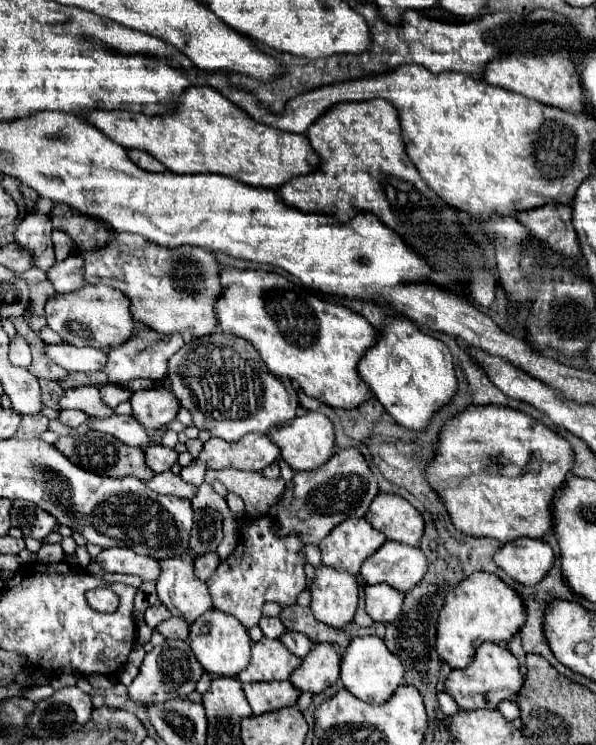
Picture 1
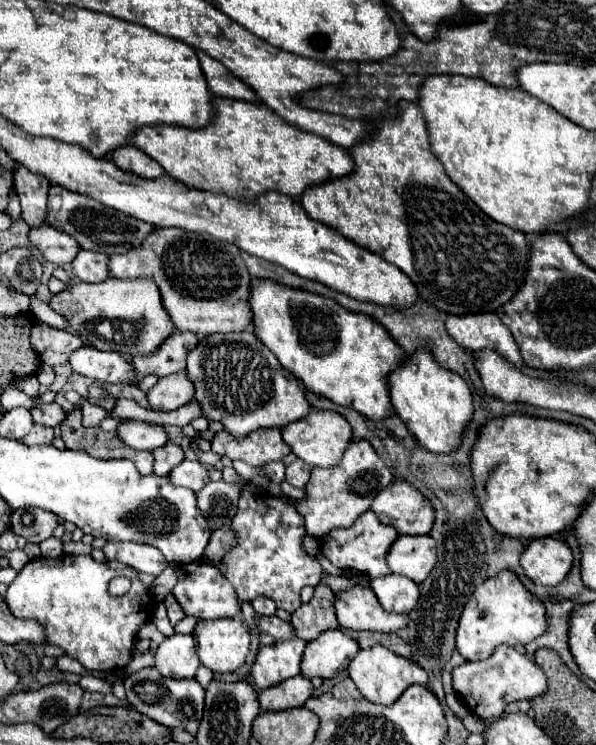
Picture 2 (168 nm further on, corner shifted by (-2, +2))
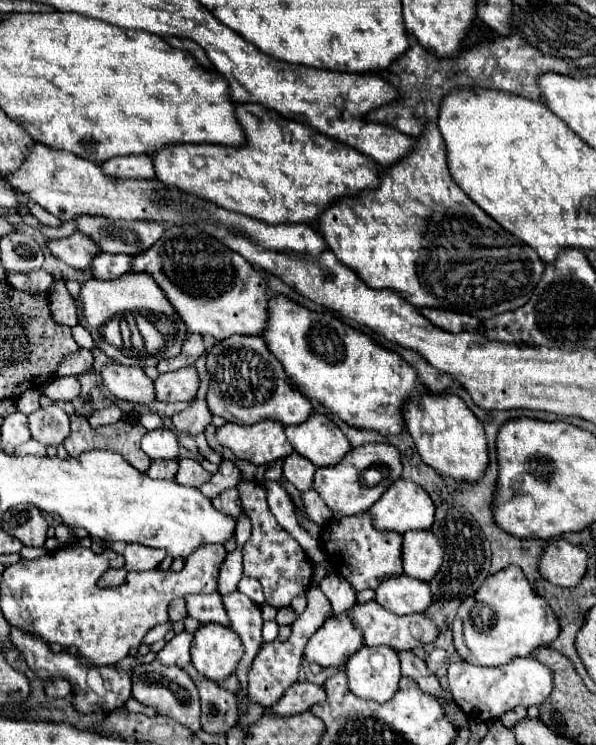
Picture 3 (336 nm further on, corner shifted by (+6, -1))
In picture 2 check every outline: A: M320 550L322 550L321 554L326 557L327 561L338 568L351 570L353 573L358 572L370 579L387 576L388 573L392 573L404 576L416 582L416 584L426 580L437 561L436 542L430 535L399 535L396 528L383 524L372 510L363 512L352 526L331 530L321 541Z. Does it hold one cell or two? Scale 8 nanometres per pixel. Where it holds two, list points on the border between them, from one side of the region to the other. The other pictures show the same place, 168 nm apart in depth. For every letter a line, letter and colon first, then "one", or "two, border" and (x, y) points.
A: two, border (398, 534), (387, 549), (384, 557), (389, 572)

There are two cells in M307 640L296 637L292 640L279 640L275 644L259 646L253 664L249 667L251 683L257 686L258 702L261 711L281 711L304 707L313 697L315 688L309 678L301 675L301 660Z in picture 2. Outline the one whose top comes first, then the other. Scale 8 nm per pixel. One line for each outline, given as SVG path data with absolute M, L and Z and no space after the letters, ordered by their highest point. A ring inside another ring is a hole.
M296 637L259 646L253 664L249 667L251 683L258 690L264 690L287 678L301 675L300 666L306 645L307 640Z
M297 675L264 690L258 690L261 711L281 711L304 707L315 688L309 678Z

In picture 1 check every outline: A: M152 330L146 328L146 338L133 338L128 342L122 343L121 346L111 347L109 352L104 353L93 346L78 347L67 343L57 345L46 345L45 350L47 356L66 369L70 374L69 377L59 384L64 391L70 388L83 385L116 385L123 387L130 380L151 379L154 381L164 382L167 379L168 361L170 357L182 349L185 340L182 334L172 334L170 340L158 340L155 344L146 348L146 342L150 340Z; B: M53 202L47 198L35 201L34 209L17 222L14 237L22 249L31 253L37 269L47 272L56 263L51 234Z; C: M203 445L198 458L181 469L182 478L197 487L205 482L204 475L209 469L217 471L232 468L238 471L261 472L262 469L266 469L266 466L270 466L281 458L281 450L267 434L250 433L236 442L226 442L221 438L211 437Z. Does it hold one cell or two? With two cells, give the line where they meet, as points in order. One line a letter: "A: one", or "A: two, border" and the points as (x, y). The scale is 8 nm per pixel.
A: two, border (107, 353), (106, 362), (100, 369), (93, 372), (70, 373)
B: one
C: one

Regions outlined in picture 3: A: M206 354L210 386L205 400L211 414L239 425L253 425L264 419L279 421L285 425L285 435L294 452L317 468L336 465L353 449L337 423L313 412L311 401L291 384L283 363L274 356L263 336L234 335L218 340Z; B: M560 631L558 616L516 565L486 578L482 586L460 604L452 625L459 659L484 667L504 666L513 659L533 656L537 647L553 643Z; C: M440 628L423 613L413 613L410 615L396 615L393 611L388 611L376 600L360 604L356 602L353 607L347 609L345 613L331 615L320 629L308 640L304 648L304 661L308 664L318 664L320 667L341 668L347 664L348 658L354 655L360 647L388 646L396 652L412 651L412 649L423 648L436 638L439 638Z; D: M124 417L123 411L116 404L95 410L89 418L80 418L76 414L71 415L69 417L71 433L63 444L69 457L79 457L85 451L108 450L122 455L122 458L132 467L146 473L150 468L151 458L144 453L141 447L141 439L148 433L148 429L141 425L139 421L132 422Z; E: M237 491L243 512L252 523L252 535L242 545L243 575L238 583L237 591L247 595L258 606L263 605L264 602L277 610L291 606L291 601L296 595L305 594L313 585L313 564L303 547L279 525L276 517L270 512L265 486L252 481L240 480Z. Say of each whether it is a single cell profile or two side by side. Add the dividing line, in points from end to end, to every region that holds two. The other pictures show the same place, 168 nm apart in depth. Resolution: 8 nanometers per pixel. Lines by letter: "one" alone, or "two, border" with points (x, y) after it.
A: two, border (313, 414), (298, 424), (288, 424), (285, 426)
B: one
C: two, border (345, 612), (361, 631), (365, 643)
D: two, border (87, 418), (87, 421), (94, 427), (110, 424), (124, 418)
E: two, border (243, 574), (253, 576), (259, 582), (265, 601)

